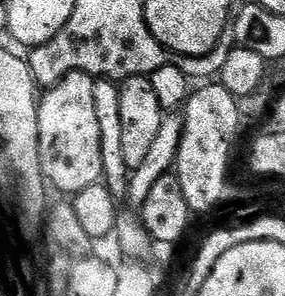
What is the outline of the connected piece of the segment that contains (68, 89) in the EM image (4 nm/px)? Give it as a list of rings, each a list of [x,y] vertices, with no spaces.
[[[86,70],[66,73],[57,81],[58,85],[40,100],[40,119],[44,129],[48,148],[54,151],[54,164],[58,167],[58,176],[74,190],[81,190],[89,184],[99,183],[103,179],[108,163],[102,150],[101,120],[97,117],[96,80]]]

